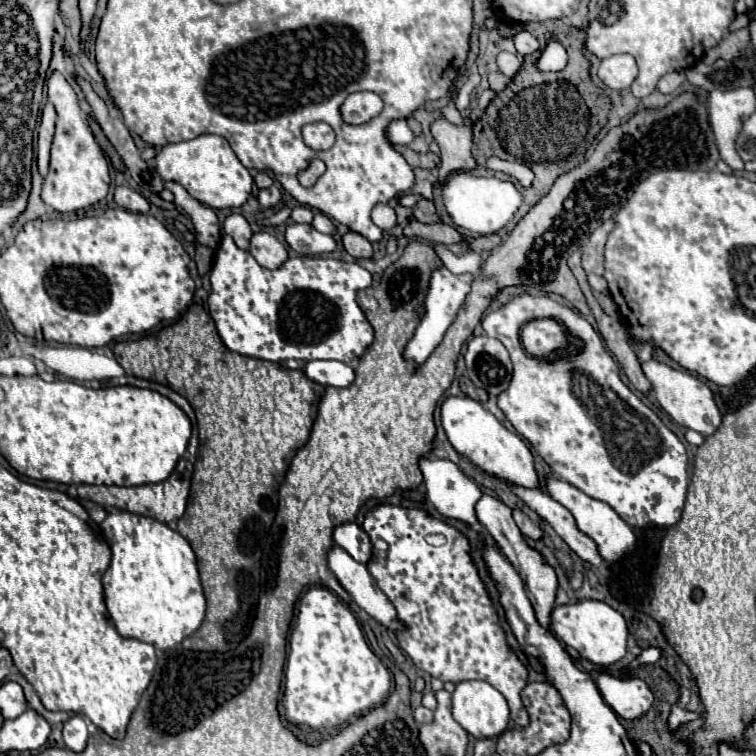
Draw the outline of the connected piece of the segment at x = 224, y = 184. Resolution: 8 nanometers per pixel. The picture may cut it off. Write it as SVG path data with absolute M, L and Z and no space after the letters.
M201 134L193 140L163 146L155 156L155 168L165 182L181 184L195 200L211 208L239 208L253 188L249 170L239 162L229 142L215 134Z

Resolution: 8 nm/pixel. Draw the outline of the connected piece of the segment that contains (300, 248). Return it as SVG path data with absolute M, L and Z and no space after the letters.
M289 224L285 228L287 244L305 256L329 254L337 250L337 240L331 234L317 232L311 224Z

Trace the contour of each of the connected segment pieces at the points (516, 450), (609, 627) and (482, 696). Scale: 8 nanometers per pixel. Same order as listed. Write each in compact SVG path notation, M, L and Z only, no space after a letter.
M463 394L447 398L441 406L441 424L453 448L465 458L469 458L475 466L479 466L487 474L509 480L513 484L519 484L525 488L537 488L539 482L537 482L537 472L533 468L533 454L529 452L527 444L515 432L509 432L479 402Z
M583 600L569 606L557 606L551 612L551 628L553 628L553 634L567 646L575 648L581 654L581 658L603 668L619 662L627 652L629 630L627 630L625 618L605 602Z
M465 680L453 692L453 716L475 738L497 738L509 726L509 706L489 682Z

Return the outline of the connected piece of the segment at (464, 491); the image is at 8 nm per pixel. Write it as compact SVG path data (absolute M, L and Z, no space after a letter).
M421 456L419 458L419 470L423 474L427 500L437 508L437 512L441 516L445 516L445 518L449 516L449 518L455 518L455 520L461 520L461 522L469 522L475 530L481 530L481 524L475 516L475 504L481 498L481 490L471 478L467 478L457 468L457 464L453 464L451 460L441 460L441 458L433 460L429 456Z

